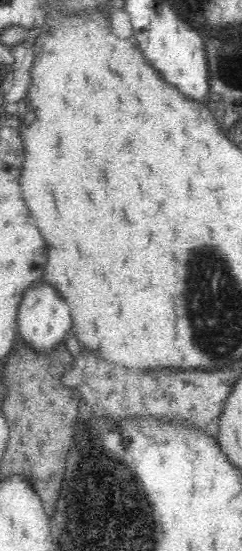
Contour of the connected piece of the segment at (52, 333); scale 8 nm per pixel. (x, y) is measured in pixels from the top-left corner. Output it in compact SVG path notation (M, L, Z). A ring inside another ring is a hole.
M37 279L28 285L22 292L21 302L18 302L18 339L35 347L37 351L50 351L61 339L67 338L67 332L71 328L69 306L59 296L59 292L45 280Z

